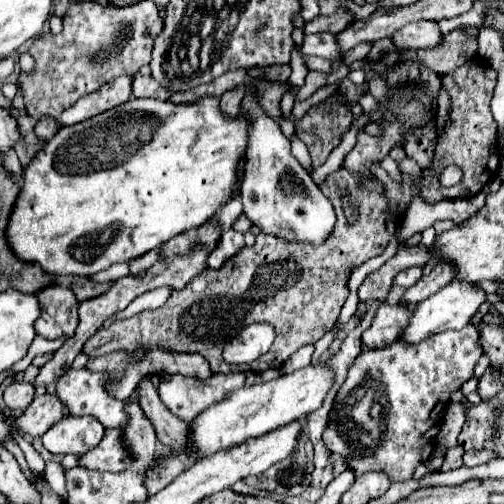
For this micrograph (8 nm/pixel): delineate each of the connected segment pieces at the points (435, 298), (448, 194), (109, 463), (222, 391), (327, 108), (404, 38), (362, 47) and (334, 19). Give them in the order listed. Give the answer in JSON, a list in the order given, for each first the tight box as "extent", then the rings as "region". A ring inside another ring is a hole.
[{"extent":[399,282,485,344],"region":[[[449,282],[443,290],[439,290],[437,294],[433,294],[431,298],[423,300],[411,314],[409,324],[405,326],[405,330],[401,332],[399,338],[403,338],[407,344],[419,344],[421,340],[445,332],[445,330],[461,330],[463,326],[469,324],[469,318],[477,312],[477,308],[485,302],[485,292],[479,290],[473,284],[463,284],[463,282]]]},{"extent":[419,56,501,204],"region":[[[481,56],[469,58],[455,72],[441,76],[441,84],[445,86],[449,100],[451,100],[451,110],[449,110],[449,118],[447,118],[443,132],[437,134],[433,164],[429,166],[429,170],[421,172],[419,194],[425,202],[435,204],[435,202],[449,200],[449,198],[475,196],[479,190],[483,190],[483,186],[489,180],[497,176],[501,154],[498,150],[497,124],[489,108],[489,102],[495,90],[495,82],[497,82],[497,72]],[[449,164],[455,164],[463,170],[463,180],[453,188],[443,188],[439,186],[439,172],[443,172],[443,168]]]},{"extent":[79,428,129,472],"region":[[[113,428],[109,430],[101,444],[87,454],[79,456],[79,466],[87,470],[99,470],[99,472],[119,472],[123,468],[129,468],[129,456],[125,456],[125,448],[121,444],[121,430]]]},{"extent":[159,374,245,422],"region":[[[213,374],[207,380],[193,376],[161,376],[159,398],[161,402],[183,422],[193,422],[211,404],[223,400],[223,396],[235,388],[245,386],[243,374]]]},{"extent":[297,78,369,168],"region":[[[349,78],[339,80],[337,84],[339,84],[337,92],[331,94],[327,100],[315,104],[313,108],[309,108],[309,112],[307,112],[307,114],[299,120],[299,124],[297,124],[297,136],[307,144],[309,154],[311,154],[311,166],[313,166],[313,168],[321,166],[321,164],[327,160],[329,152],[341,142],[343,134],[345,134],[345,132],[349,130],[349,126],[351,126],[351,110],[349,110],[349,106],[351,106],[353,102],[359,102],[361,94],[365,94],[365,92],[369,90],[369,84],[367,84],[367,82],[365,82],[363,86],[355,86]]]},{"extent":[389,22,441,50],"region":[[[413,22],[413,24],[405,24],[405,28],[399,28],[397,32],[393,32],[393,36],[389,36],[391,44],[397,50],[411,50],[411,48],[435,48],[441,42],[441,34],[439,34],[439,26],[437,22]]]},{"extent":[343,42,371,65],"region":[[[367,42],[357,45],[355,48],[351,49],[345,54],[345,58],[343,58],[343,63],[346,65],[350,65],[354,61],[363,60],[368,55],[371,47],[371,43]]]},{"extent":[303,10,355,34],"region":[[[343,10],[337,12],[337,14],[333,14],[333,16],[323,16],[323,14],[319,14],[319,16],[315,16],[311,22],[305,24],[303,32],[305,32],[305,34],[319,34],[319,32],[339,34],[339,32],[345,30],[353,20],[355,20],[355,18],[353,18],[351,14],[347,14],[347,12],[343,12]]]}]

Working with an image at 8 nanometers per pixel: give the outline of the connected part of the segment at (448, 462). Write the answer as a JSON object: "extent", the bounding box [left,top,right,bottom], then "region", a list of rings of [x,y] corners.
{"extent":[440,446,465,472],"region":[[[455,446],[449,448],[444,456],[444,462],[441,466],[440,471],[447,472],[463,466],[463,460],[461,460],[461,454],[465,454],[465,450],[461,446]]]}

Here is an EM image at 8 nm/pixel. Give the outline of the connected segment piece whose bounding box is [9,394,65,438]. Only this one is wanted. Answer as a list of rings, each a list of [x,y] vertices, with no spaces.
[[[43,394],[37,396],[31,406],[25,410],[21,418],[15,420],[15,424],[9,426],[9,436],[13,432],[25,434],[25,436],[43,436],[57,420],[61,420],[65,414],[63,404],[57,400],[55,394]]]

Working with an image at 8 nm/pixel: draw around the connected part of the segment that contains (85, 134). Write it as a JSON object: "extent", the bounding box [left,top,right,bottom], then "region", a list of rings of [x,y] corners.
{"extent":[5,96,247,276],"region":[[[215,96],[203,98],[193,104],[185,104],[185,106],[177,106],[177,104],[171,104],[165,100],[155,100],[155,98],[143,98],[143,100],[131,98],[125,104],[113,108],[105,114],[99,114],[87,122],[79,122],[79,124],[61,128],[33,156],[33,160],[25,168],[25,176],[23,176],[25,184],[21,186],[21,192],[17,196],[17,206],[13,206],[13,216],[9,216],[9,228],[5,228],[7,244],[19,260],[29,262],[29,264],[39,264],[43,272],[53,274],[53,276],[91,276],[99,270],[107,270],[111,264],[135,260],[135,258],[143,256],[145,252],[159,248],[163,242],[185,232],[187,228],[201,226],[223,204],[227,204],[231,200],[231,192],[237,192],[235,170],[237,170],[239,158],[245,154],[245,150],[247,150],[247,120],[243,116],[227,118],[219,108],[219,98],[215,98]]]}

